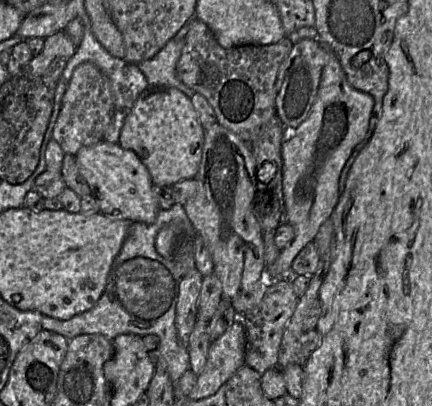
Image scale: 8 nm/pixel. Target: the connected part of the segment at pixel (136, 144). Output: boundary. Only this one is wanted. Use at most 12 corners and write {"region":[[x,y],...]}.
{"region":[[149,85],[119,144],[154,185],[195,178],[204,135],[175,87]]}

